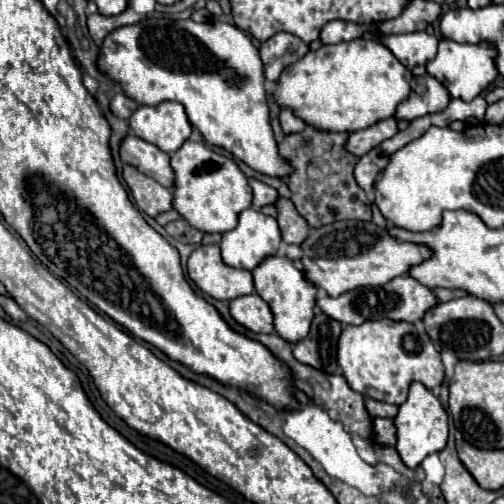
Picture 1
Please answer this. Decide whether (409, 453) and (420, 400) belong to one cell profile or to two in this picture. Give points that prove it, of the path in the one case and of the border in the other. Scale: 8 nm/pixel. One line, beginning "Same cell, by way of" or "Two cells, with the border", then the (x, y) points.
Same cell, by way of (417, 452), (413, 429)

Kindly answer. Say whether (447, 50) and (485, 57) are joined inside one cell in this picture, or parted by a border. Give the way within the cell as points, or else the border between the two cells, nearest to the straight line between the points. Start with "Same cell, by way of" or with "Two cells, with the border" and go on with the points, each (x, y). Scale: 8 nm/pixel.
Same cell, by way of (447, 57), (459, 53)

